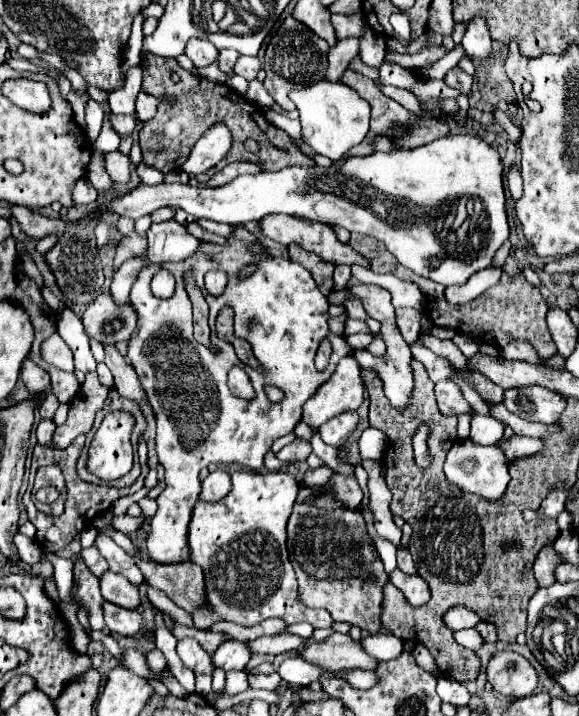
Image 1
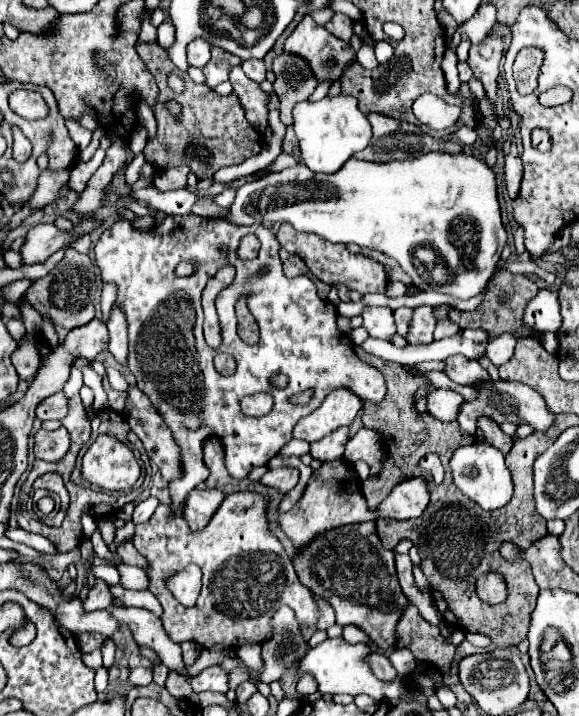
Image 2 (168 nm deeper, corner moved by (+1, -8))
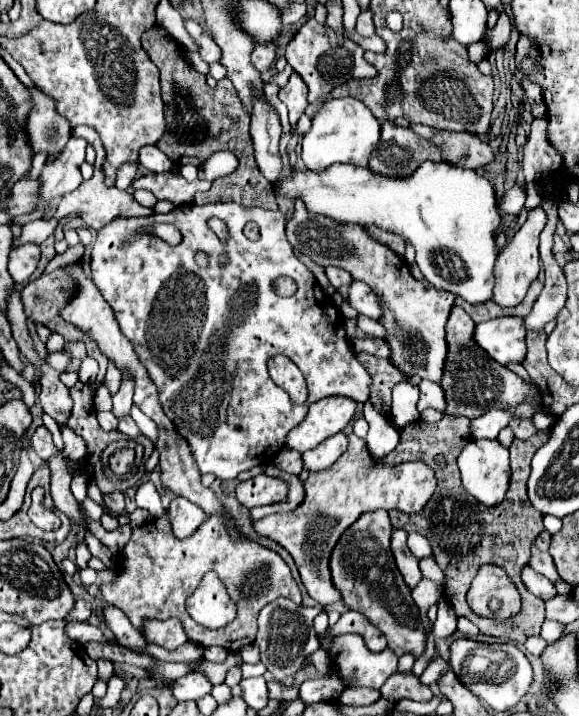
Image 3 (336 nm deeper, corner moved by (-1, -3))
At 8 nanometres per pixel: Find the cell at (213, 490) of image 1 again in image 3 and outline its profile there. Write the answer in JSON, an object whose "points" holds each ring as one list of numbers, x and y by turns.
{"points":[[176,497,170,503,168,513,170,513,170,519,172,519,174,533,178,537,190,537,208,517,202,507,196,507,196,503,190,503,184,497]]}

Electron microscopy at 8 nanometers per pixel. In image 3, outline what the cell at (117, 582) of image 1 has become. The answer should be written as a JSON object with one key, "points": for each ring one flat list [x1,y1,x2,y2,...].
{"points":[[146,619,144,637,148,639,148,643,156,643,168,651,174,651,188,641,178,619]]}

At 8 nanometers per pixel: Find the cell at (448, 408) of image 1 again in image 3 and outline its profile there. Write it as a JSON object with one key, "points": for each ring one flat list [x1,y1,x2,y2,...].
{"points":[[420,381,418,385,420,389,420,401,418,401,418,411,432,407,438,411,446,411,446,395,440,383,432,383,432,381]]}

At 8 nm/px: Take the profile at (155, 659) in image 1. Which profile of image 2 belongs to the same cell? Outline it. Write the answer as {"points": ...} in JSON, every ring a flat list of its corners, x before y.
{"points":[[132,668,128,682,132,686,148,686,152,682,152,668]]}

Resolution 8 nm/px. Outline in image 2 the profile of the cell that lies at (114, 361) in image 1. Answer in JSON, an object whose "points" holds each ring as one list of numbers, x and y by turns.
{"points":[[136,386,128,390,128,400,126,400,126,410,124,410,124,418,130,424,130,428,136,432,136,436,142,440,150,460,158,466,162,480,166,484,170,484,172,480,176,480,178,476,182,476,182,454,180,448,170,432,170,428,164,424,162,416,156,412,156,408,150,404,150,400,146,398,144,392,140,392]]}

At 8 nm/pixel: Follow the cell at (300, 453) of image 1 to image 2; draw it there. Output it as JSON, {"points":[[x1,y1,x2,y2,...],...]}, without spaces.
{"points":[[292,468,268,470,258,482,268,486,268,488,274,488,274,490,278,490,282,494,288,494,298,482,298,470,292,470]]}

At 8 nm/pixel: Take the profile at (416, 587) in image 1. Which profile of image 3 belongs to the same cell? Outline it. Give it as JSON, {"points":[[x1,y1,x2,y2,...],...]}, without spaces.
{"points":[[394,531,392,533,392,553,394,553,396,565,398,565,404,581,408,583,408,587,416,587,418,581,422,579,422,573,418,569,418,559,408,551,404,531]]}

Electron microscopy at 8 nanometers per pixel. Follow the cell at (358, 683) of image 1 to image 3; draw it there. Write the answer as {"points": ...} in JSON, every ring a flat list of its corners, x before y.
{"points":[[346,633,346,635,336,635,330,639,330,647,326,649,330,661,334,663,336,671,340,677,346,681,348,687,370,687,370,689,380,689,385,680,397,671,398,657,388,647,379,653,368,651,362,635,358,633]]}

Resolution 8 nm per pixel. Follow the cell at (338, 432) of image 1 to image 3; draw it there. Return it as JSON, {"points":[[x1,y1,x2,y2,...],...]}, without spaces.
{"points":[[336,433,330,439,326,439,324,443,320,443,320,447,314,447,306,453,302,453,304,459,304,467,310,471,318,471,324,467,330,467,348,447,348,439,344,433]]}

